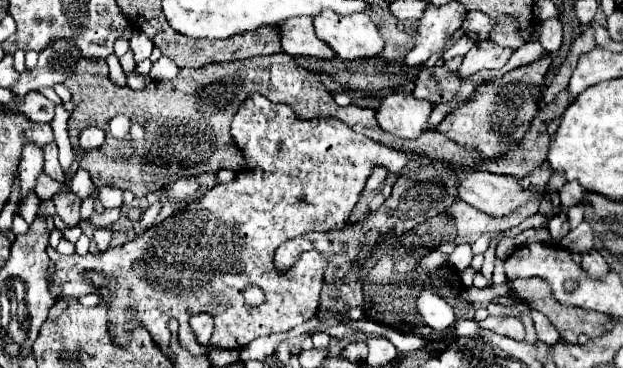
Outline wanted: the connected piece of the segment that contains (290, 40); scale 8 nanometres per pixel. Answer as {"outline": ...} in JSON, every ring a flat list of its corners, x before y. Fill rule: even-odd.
{"outline":[[310,17,286,19,278,25,278,35,282,41,282,53,292,57,310,55,318,59,332,59,334,51,316,37]]}

